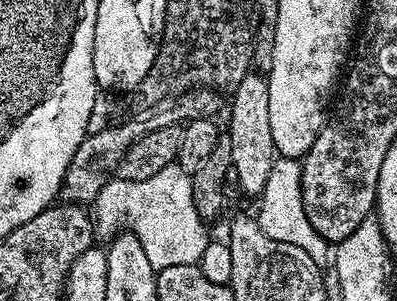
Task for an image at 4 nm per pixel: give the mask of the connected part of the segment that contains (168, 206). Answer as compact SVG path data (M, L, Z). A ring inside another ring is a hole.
M171 164L163 167L151 179L139 179L138 181L122 181L120 179L106 180L103 191L95 202L97 208L97 221L95 217L95 229L105 236L105 239L128 230L134 233L143 243L143 252L147 259L151 259L151 267L154 271L160 271L167 267L180 267L180 265L196 265L204 254L204 249L211 242L210 235L205 234L206 222L202 221L199 211L195 211L195 199L192 195L192 176L186 173L184 167L179 164Z

